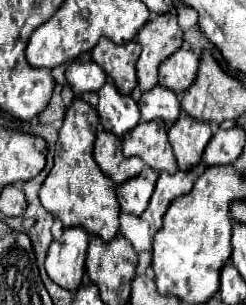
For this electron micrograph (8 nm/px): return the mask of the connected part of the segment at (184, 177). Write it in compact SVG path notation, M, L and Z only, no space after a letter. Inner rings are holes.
M176 172L176 174L160 174L158 182L156 182L156 190L150 198L148 210L144 210L144 214L140 216L142 220L146 220L150 224L150 234L156 234L158 228L162 226L162 216L168 210L168 206L172 204L172 200L176 200L178 196L184 196L192 190L196 172Z

